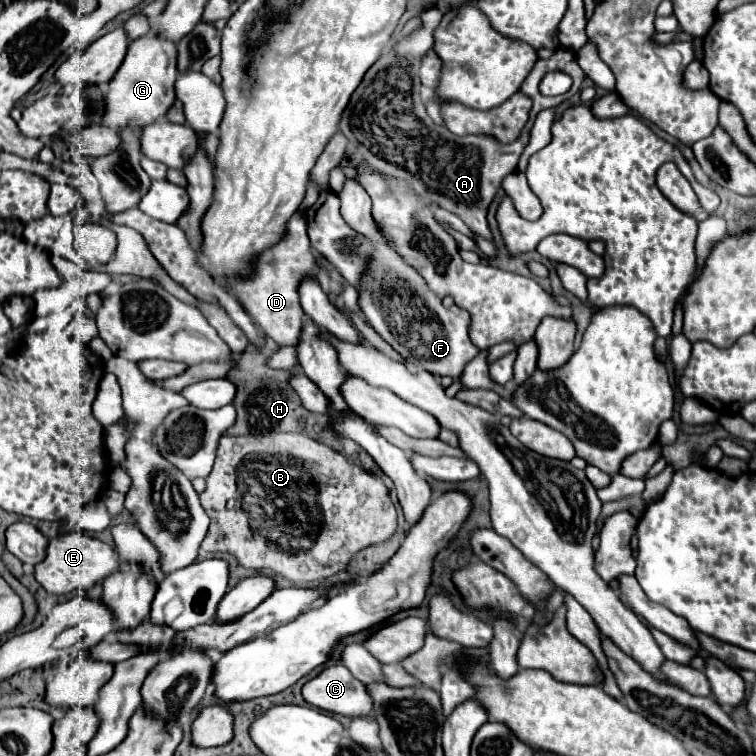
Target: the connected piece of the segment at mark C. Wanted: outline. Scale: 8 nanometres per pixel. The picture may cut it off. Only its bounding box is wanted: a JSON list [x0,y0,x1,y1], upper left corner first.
[302,664,374,718]

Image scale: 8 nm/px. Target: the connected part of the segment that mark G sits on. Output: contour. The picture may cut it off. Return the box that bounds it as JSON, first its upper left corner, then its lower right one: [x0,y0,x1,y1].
[101,32,178,130]

